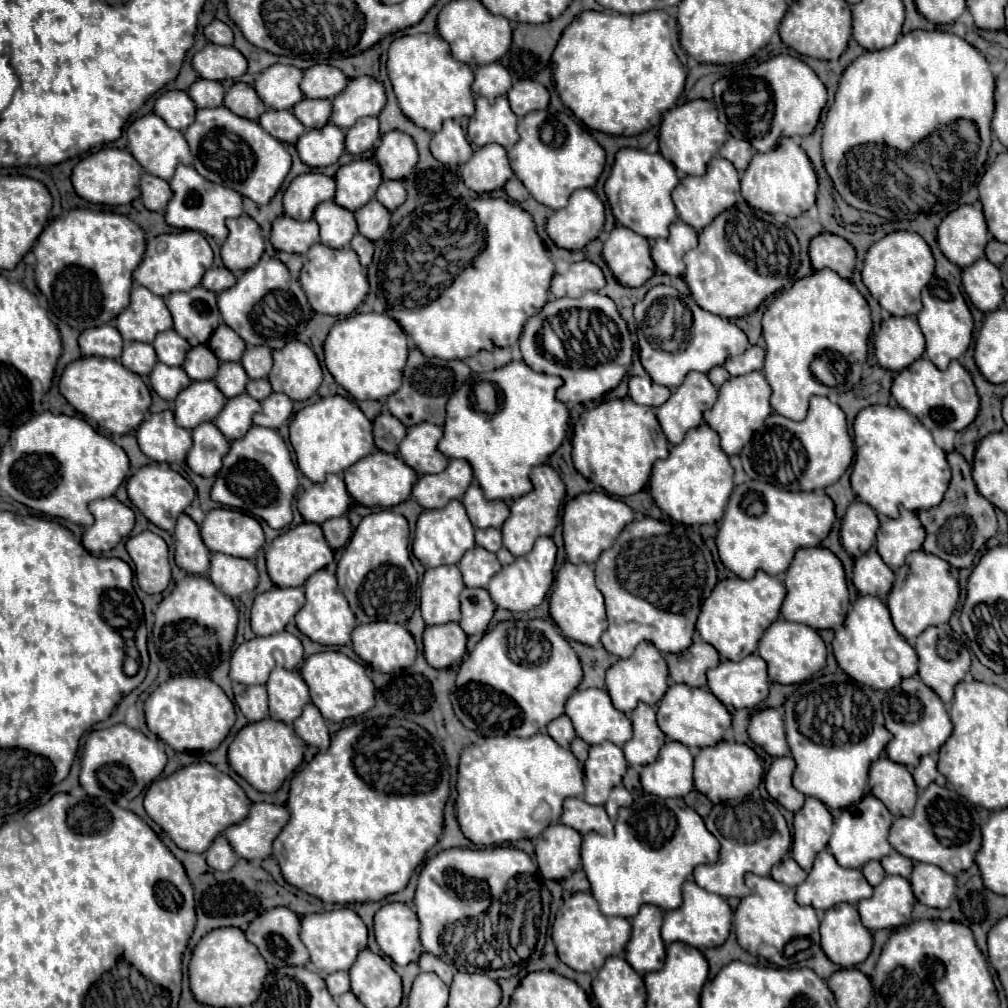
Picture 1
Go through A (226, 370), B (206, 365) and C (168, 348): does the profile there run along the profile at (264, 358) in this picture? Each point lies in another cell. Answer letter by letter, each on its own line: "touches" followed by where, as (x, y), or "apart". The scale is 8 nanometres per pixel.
A: touches (244, 370)
B: apart
C: apart

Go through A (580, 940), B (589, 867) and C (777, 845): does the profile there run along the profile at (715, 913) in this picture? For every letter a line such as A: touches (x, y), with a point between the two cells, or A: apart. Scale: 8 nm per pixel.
A: apart
B: touches (681, 895)
C: touches (707, 889)

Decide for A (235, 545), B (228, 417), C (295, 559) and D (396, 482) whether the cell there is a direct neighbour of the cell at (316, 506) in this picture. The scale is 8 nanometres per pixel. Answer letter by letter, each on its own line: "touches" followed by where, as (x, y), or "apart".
A: apart
B: apart
C: touches (312, 522)
D: touches (347, 489)

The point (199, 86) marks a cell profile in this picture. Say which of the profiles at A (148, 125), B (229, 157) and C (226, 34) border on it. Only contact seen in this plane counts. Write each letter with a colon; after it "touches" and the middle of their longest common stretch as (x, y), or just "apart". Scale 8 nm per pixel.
A: apart
B: touches (209, 107)
C: apart

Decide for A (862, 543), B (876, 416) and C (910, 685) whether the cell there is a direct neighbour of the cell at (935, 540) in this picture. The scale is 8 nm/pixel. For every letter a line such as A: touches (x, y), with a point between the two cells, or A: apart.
A: apart
B: touches (947, 486)
C: apart

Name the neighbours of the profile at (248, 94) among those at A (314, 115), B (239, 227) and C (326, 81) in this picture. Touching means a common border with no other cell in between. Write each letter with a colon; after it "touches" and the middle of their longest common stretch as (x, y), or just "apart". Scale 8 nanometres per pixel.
A: apart
B: apart
C: apart

